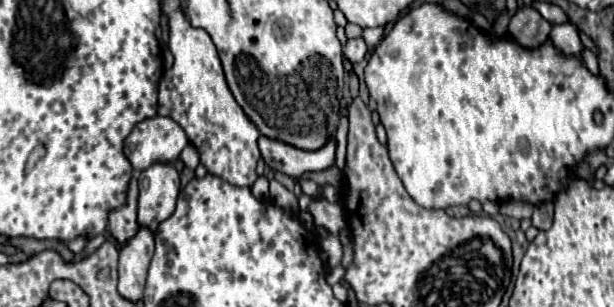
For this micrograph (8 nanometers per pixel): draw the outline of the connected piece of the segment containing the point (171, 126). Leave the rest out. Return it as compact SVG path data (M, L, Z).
M155 116L133 126L123 152L133 170L145 170L155 162L175 162L187 144L187 136L175 120Z

